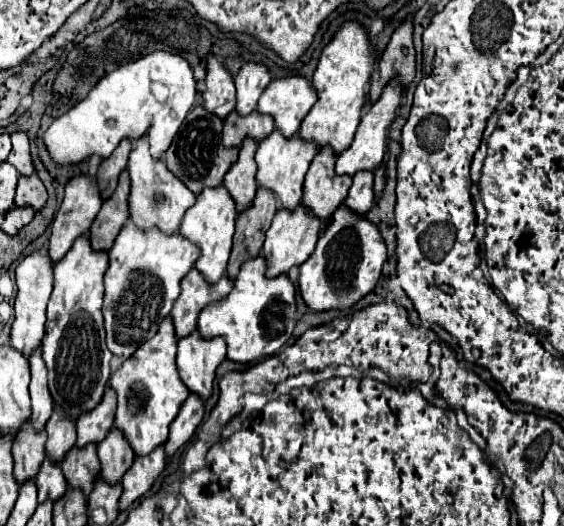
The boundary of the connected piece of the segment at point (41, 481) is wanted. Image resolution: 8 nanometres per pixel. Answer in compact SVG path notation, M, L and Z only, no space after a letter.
M45 457L37 477L35 477L37 489L39 489L39 503L43 503L45 499L59 499L65 495L67 491L67 481L61 469L59 461L53 461L49 457Z

